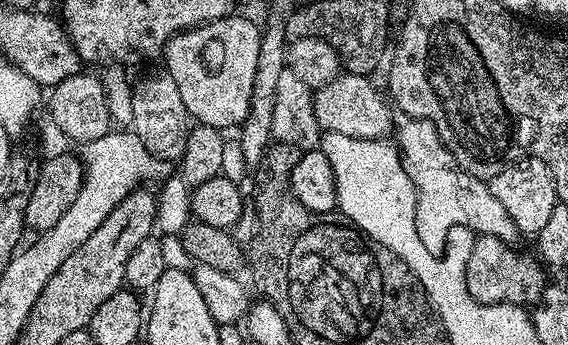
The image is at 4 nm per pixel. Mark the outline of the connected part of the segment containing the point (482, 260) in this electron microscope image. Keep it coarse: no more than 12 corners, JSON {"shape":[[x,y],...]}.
{"shape":[[491,235],[465,271],[480,304],[536,305],[546,269]]}

